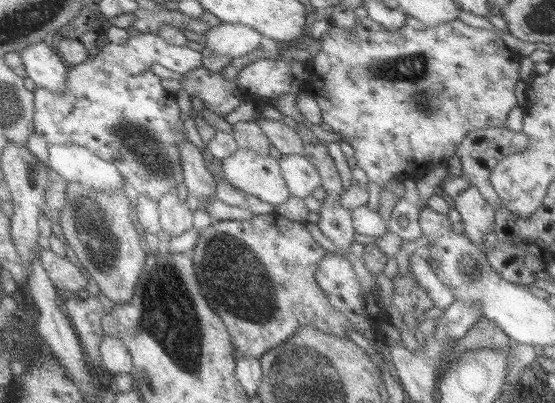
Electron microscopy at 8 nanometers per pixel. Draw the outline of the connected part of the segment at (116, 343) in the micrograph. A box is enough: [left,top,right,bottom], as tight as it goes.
[98,336,131,375]

